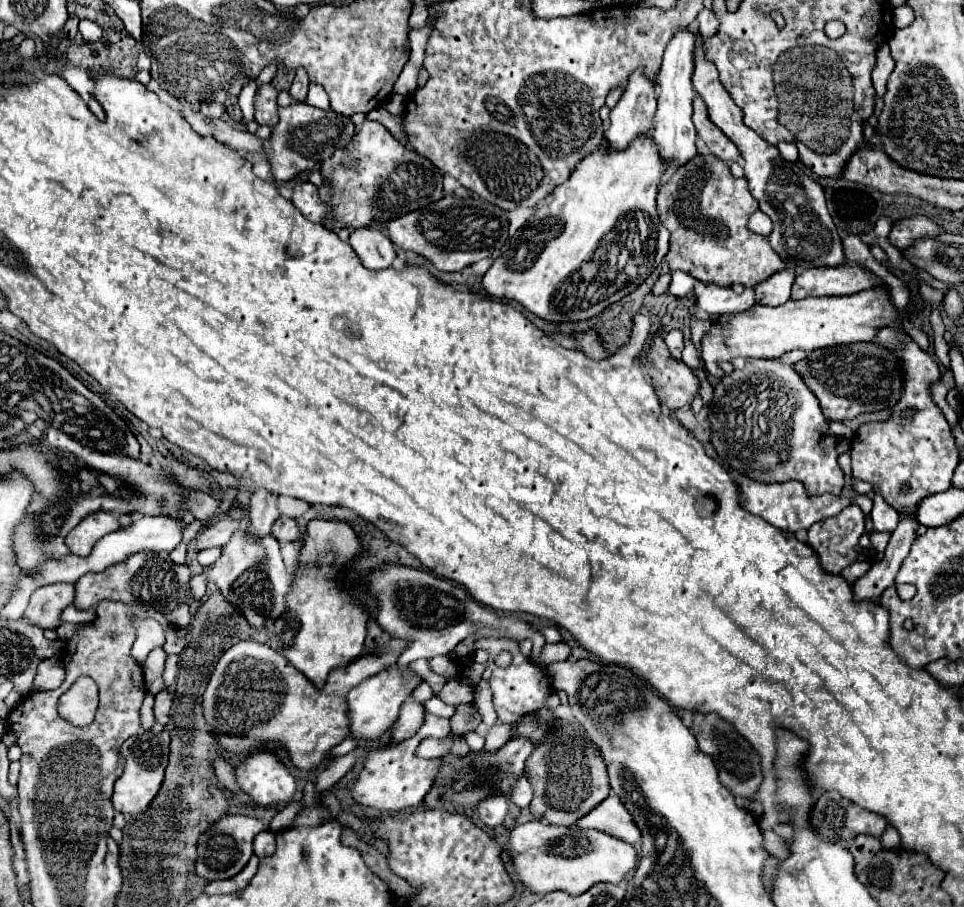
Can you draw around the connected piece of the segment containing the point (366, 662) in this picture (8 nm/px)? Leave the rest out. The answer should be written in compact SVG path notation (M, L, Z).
M240 641L240 643L232 645L220 657L220 661L210 677L210 683L206 687L204 701L202 701L202 711L204 711L206 723L208 723L208 727L212 727L212 735L218 741L218 745L230 757L242 759L242 757L250 755L250 749L254 751L258 747L266 747L268 743L278 743L288 753L288 757L296 769L310 771L310 769L318 767L320 761L328 755L328 751L332 747L336 747L338 743L342 743L342 739L348 735L348 719L346 719L348 691L352 687L356 687L358 683L366 681L368 677L394 665L400 651L404 651L404 647L406 647L404 641L396 641L396 645L392 645L392 649L384 649L380 653L370 653L370 655L358 657L350 665L334 669L328 675L324 689L318 693L316 687L296 667L292 667L286 657L272 651L268 645L254 643L254 641Z

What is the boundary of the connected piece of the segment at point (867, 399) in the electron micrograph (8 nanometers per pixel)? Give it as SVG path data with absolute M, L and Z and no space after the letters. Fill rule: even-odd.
M850 343L816 349L810 357L792 365L814 397L828 421L850 421L860 413L872 413L892 407L902 391L902 375L894 355L880 351L876 343Z

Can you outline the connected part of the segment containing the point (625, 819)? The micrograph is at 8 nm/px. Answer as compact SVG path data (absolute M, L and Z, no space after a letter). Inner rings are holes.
M618 795L606 797L598 807L590 811L590 815L584 815L578 821L578 827L582 829L596 829L606 835L614 835L616 839L622 839L630 845L638 845L642 839L642 833L638 831L632 815L626 811Z

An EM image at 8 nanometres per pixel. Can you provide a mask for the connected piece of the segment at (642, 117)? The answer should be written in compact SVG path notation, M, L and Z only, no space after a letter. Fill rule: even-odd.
M638 69L620 97L618 105L610 111L610 127L604 133L608 151L624 151L634 139L652 131L656 111L654 85Z

